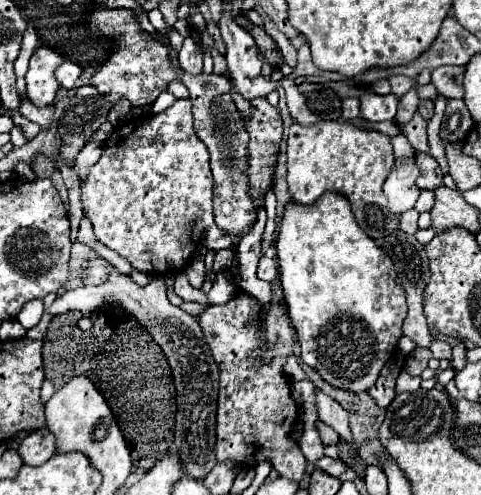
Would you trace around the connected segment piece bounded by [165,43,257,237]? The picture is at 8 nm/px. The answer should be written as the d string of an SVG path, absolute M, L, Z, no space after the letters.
M165 43L169 49L169 61L175 67L177 79L189 89L189 97L193 101L193 119L195 133L205 143L211 155L211 171L215 179L215 195L213 195L213 213L215 223L229 235L247 235L257 221L257 205L251 197L249 185L249 133L245 129L245 121L241 119L233 99L231 99L231 83L225 75L217 73L189 73L181 67L177 49L171 43Z

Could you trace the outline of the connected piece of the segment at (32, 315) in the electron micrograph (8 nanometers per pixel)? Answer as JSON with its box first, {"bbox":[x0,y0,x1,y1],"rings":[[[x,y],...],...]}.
{"bbox":[17,301,43,327],"rings":[[[31,301],[21,309],[21,313],[17,315],[17,321],[23,327],[33,327],[33,321],[39,321],[41,315],[43,315],[43,301]]]}

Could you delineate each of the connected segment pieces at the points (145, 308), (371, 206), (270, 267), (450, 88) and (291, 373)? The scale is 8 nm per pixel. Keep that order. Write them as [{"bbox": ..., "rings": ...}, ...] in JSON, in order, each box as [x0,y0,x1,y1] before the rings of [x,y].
[{"bbox":[47,267,219,479],"rings":[[[111,267],[109,271],[109,277],[103,285],[97,285],[97,287],[81,287],[79,291],[67,291],[65,295],[57,297],[53,301],[53,305],[49,307],[47,313],[51,315],[59,315],[59,313],[65,313],[65,311],[81,311],[85,317],[89,317],[91,313],[99,311],[99,309],[105,309],[105,307],[119,307],[125,315],[137,319],[137,323],[141,327],[145,327],[151,337],[155,339],[155,343],[159,343],[159,347],[163,349],[169,365],[171,365],[171,371],[173,371],[173,379],[175,379],[175,389],[177,389],[177,419],[175,419],[175,447],[185,463],[185,469],[191,477],[195,479],[203,479],[213,467],[215,467],[215,455],[213,455],[213,443],[215,443],[215,415],[217,415],[217,391],[219,391],[219,367],[209,351],[209,345],[205,343],[203,339],[203,333],[201,333],[201,327],[199,327],[199,321],[181,311],[179,307],[171,305],[169,299],[167,299],[167,287],[165,287],[165,279],[163,277],[155,277],[149,285],[141,287],[137,285],[129,275],[121,275],[115,267]]]},{"bbox":[287,98,399,239],"rings":[[[358,98],[343,99],[341,116],[345,123],[339,123],[339,121],[319,121],[313,125],[301,125],[297,121],[291,123],[289,137],[287,137],[287,183],[289,183],[291,197],[297,203],[307,205],[307,203],[317,201],[317,197],[321,197],[321,193],[325,193],[325,191],[331,191],[331,189],[339,191],[341,195],[345,195],[349,199],[359,227],[373,239],[385,237],[385,235],[389,235],[389,231],[399,229],[399,221],[395,221],[397,217],[387,209],[385,195],[381,191],[381,187],[383,187],[383,183],[389,177],[391,167],[393,167],[391,137],[381,133],[381,131],[361,129],[361,127],[347,123],[347,121],[360,116],[360,100]]]},{"bbox":[257,257,278,281],"rings":[[[261,257],[257,267],[257,277],[264,281],[273,281],[278,274],[276,262],[268,257]]]},{"bbox":[431,65,465,99],"rings":[[[443,65],[433,71],[431,83],[437,87],[437,91],[449,99],[461,99],[463,97],[463,73],[465,69],[459,65]]]},{"bbox":[285,355,307,377],"rings":[[[289,355],[287,357],[287,361],[285,361],[285,375],[287,377],[307,377],[305,375],[305,371],[299,367],[299,363],[297,363],[297,359],[295,359],[295,355]]]}]

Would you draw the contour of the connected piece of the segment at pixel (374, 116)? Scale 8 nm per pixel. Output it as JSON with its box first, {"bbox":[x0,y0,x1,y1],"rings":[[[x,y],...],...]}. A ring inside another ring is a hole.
{"bbox":[361,93,397,121],"rings":[[[365,93],[361,97],[361,115],[367,121],[387,121],[395,119],[397,113],[397,95],[375,95],[375,93]]]}

